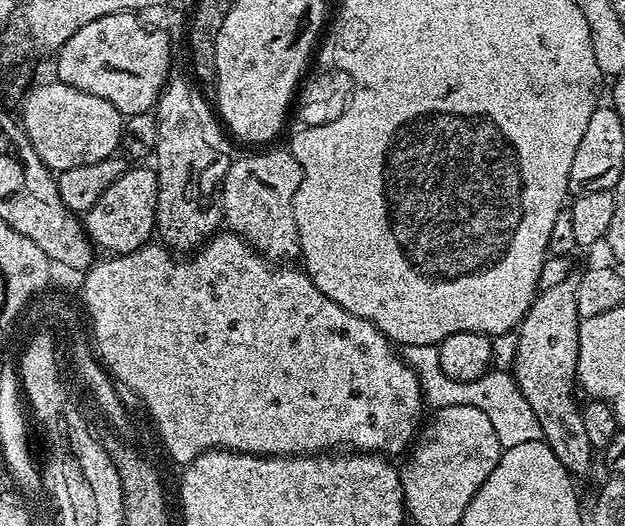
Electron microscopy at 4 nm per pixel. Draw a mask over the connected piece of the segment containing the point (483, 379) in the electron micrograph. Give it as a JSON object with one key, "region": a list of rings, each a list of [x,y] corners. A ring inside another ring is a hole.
{"region":[[[432,343],[406,346],[403,358],[409,367],[417,372],[424,402],[428,406],[430,403],[430,408],[471,405],[471,409],[483,409],[485,419],[491,421],[493,437],[498,448],[523,445],[526,441],[540,443],[544,440],[545,434],[539,425],[539,417],[535,417],[531,405],[527,405],[527,399],[523,397],[516,379],[508,370],[490,369],[475,381],[455,381],[455,377],[447,377],[447,373],[443,373],[443,365],[439,365],[439,353]]]}

